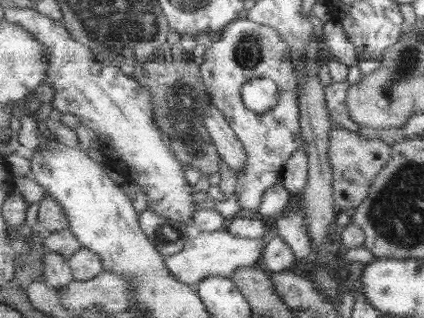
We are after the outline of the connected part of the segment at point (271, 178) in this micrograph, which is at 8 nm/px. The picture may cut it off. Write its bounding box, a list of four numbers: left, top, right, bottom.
[203,18,304,213]

